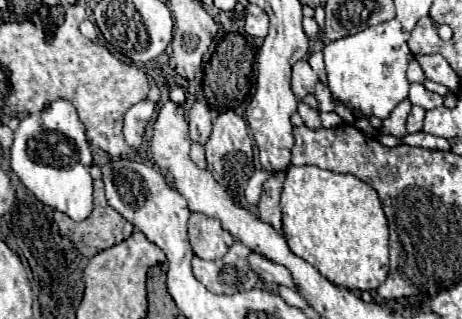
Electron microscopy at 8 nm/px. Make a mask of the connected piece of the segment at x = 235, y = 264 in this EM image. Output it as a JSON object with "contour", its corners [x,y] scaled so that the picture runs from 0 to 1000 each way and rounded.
{"contour":[[[506,759],[494,796],[476,815],[416,815],[420,865],[463,922],[511,922],[532,915],[554,897],[558,865],[541,846],[532,809],[541,784],[519,759]]]}

